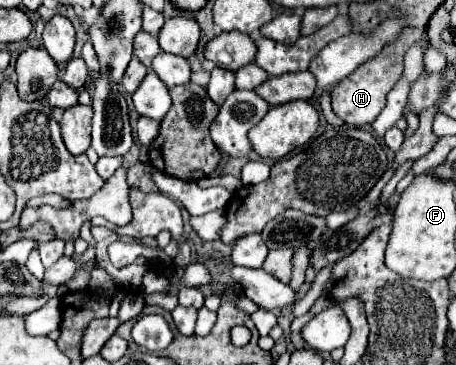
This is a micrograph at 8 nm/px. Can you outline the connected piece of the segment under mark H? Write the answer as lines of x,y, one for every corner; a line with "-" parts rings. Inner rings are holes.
417,27
405,29
401,33
399,41
387,45
381,51
381,55
363,63
355,73
351,73
351,77
347,77
339,85
335,85
331,91
331,105
333,105
335,115
341,117
347,125
355,125
355,127
365,127
365,125
373,123
375,117
379,115
379,111
385,107
387,93
393,89
393,85
399,81
399,77
403,73
405,51
411,47
411,43
421,39
421,35
423,35
423,29
417,29

